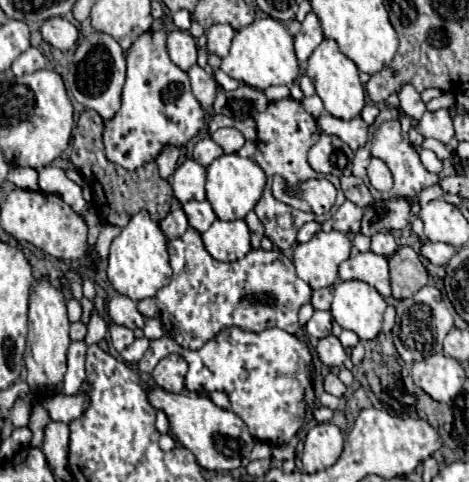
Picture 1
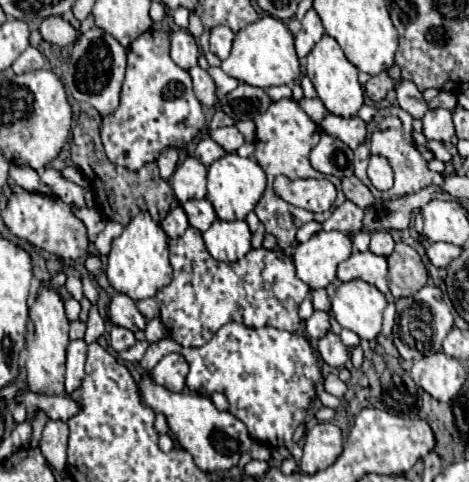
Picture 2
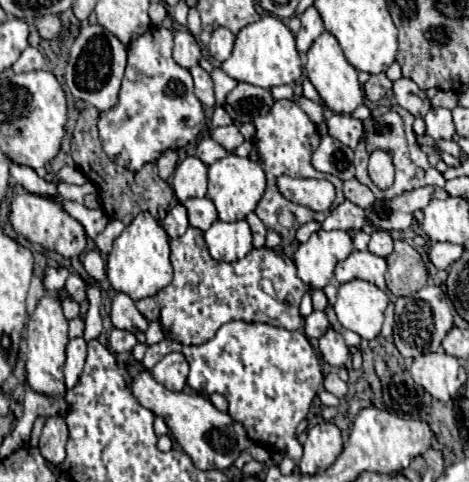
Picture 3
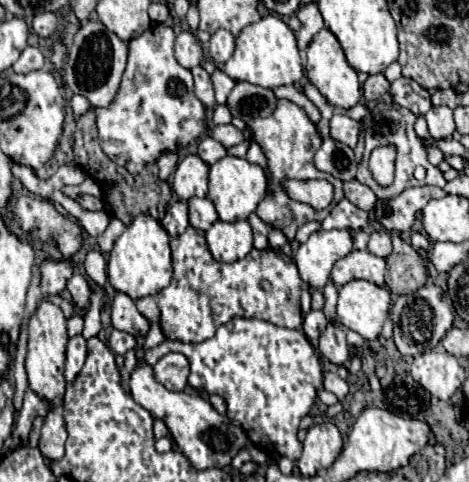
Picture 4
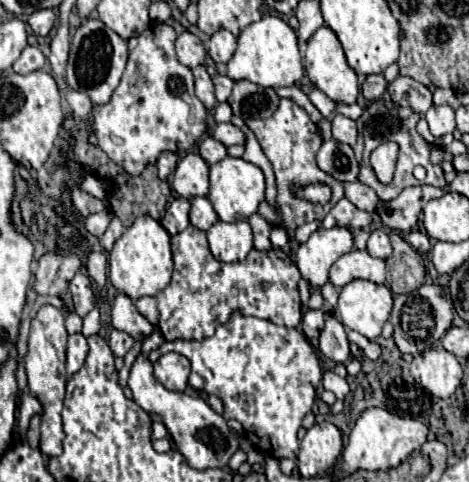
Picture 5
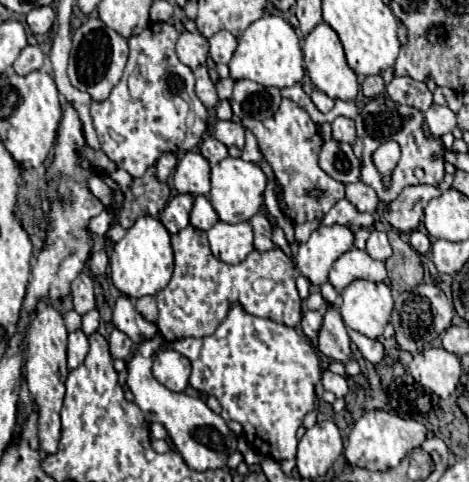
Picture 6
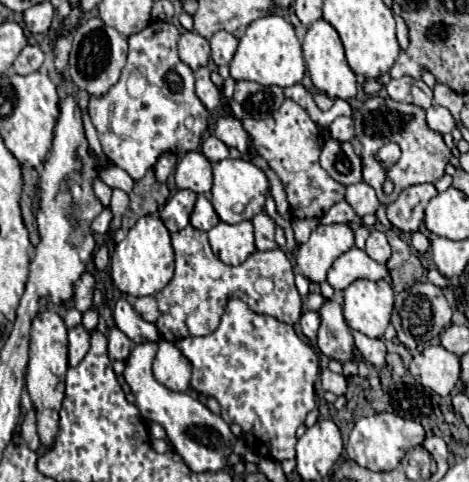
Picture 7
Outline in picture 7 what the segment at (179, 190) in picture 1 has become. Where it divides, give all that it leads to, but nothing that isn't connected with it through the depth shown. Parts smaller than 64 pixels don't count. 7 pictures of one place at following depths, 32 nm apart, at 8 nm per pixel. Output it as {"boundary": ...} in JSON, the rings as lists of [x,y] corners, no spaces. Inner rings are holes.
{"boundary":[[[188,152],[176,168],[176,188],[208,194],[212,188],[212,168],[202,152]]]}

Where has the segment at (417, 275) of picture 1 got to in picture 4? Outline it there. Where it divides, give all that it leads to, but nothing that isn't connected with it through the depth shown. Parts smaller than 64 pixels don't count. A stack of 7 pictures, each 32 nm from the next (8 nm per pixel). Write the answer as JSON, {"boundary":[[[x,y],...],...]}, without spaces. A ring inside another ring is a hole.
{"boundary":[[[392,236],[392,244],[394,244],[394,250],[390,258],[386,258],[386,264],[388,264],[386,286],[396,296],[418,292],[428,278],[422,256],[400,236]]]}

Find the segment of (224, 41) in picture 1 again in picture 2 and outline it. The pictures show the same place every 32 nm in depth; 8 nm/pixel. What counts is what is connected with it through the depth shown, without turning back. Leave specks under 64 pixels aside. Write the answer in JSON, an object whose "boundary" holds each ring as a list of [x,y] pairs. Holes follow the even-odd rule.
{"boundary":[[[214,26],[210,30],[210,52],[224,60],[230,54],[234,32],[228,26]]]}

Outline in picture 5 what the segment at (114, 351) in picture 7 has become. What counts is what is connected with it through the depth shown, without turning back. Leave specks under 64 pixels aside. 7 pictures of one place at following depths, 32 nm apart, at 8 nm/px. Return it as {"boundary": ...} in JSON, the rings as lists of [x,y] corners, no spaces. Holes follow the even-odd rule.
{"boundary":[[[112,330],[108,344],[110,344],[110,350],[114,352],[114,356],[126,356],[126,352],[134,346],[134,338],[126,332]]]}

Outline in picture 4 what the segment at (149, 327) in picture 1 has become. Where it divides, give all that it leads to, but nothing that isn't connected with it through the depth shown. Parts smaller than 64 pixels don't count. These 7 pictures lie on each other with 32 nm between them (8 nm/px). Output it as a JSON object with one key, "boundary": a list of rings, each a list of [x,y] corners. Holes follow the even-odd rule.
{"boundary":[[[150,324],[150,330],[146,334],[146,342],[144,342],[144,348],[152,348],[156,344],[160,344],[164,340],[164,334],[160,330],[160,324]]]}

